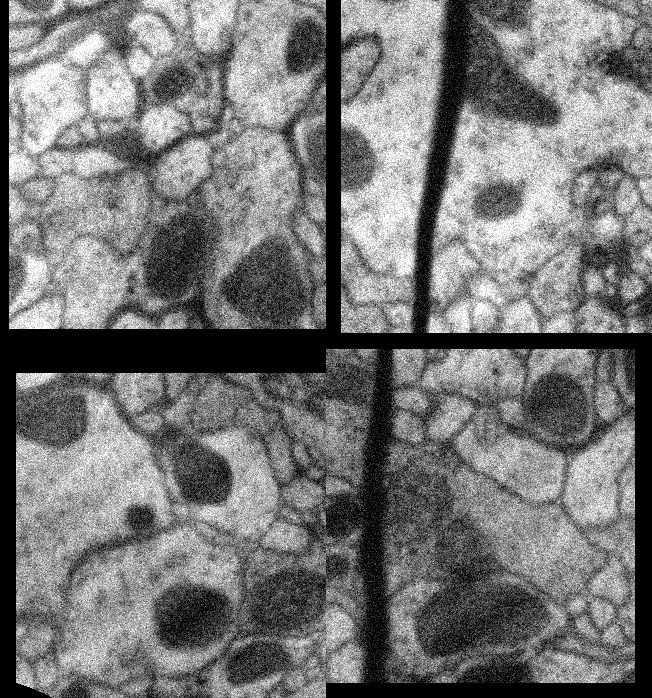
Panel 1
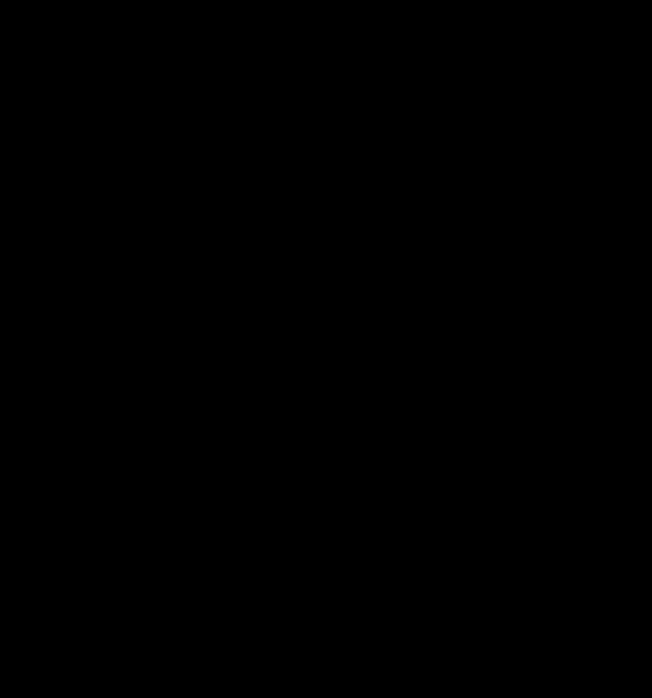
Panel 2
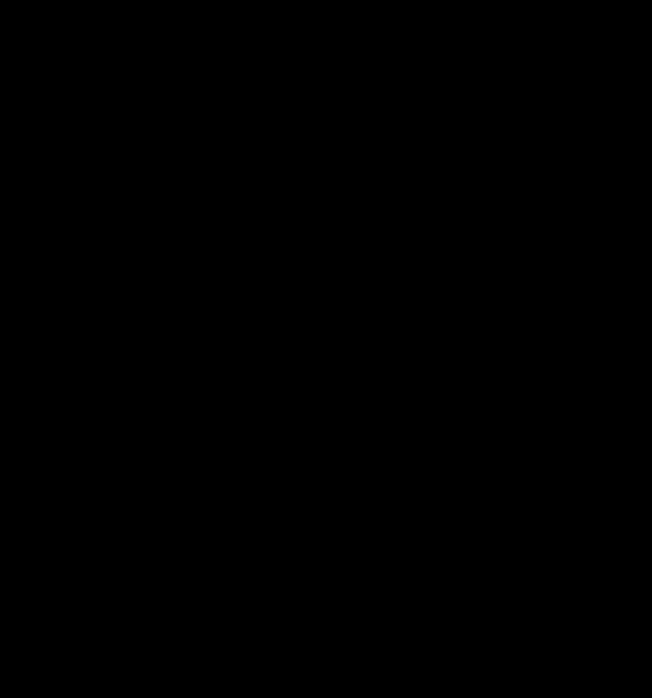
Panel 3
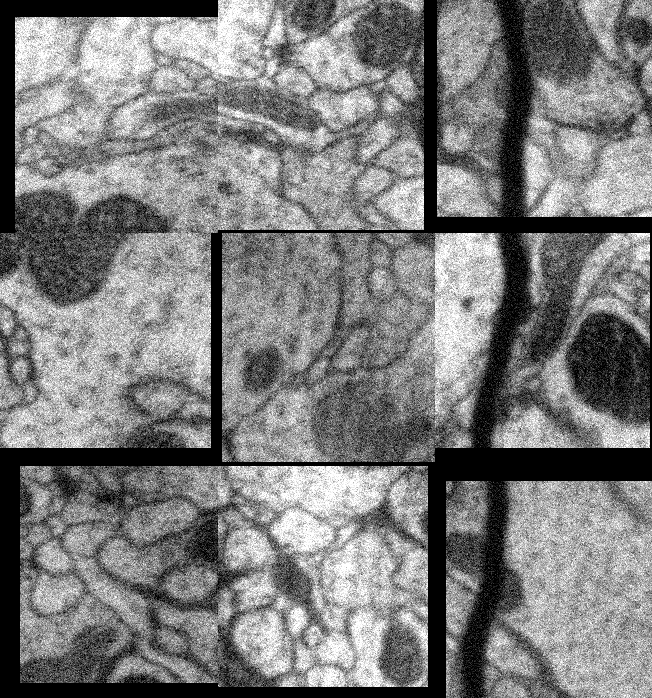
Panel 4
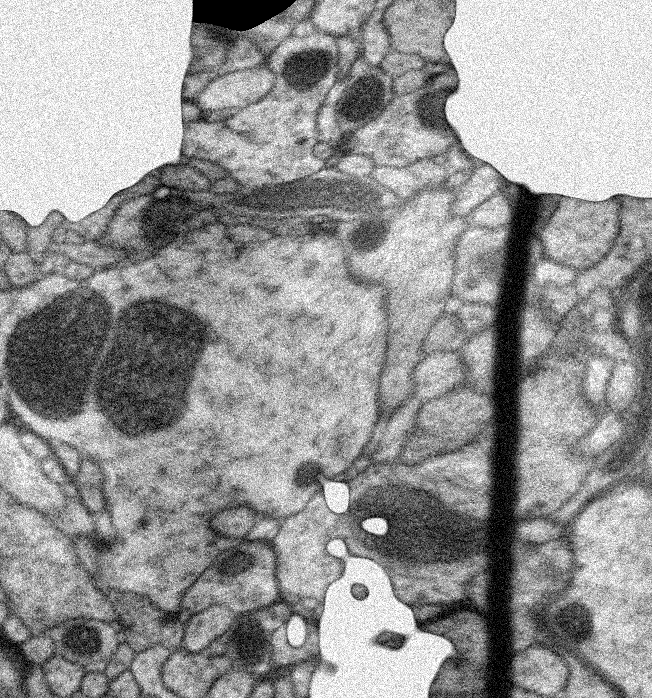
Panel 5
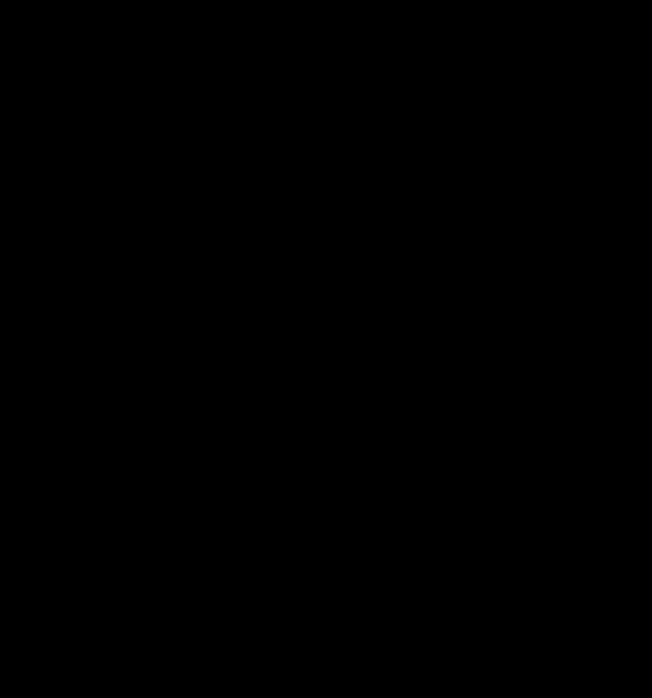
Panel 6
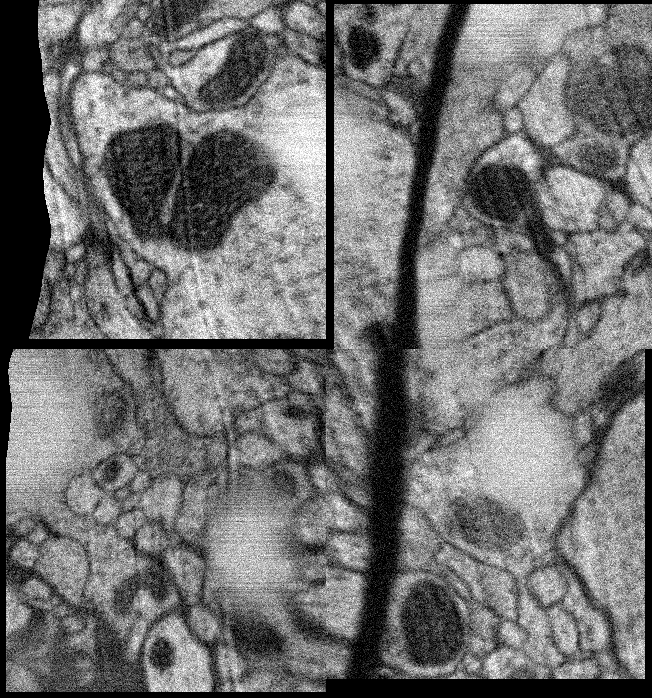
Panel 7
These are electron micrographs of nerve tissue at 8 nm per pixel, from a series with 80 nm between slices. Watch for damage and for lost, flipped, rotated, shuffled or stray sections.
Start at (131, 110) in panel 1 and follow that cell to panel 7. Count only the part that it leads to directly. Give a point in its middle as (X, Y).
(361, 553)

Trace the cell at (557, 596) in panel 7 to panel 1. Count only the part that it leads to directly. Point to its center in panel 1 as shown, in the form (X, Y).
(40, 321)

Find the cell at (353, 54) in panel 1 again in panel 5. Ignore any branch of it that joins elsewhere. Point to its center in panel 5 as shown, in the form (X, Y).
(236, 522)

